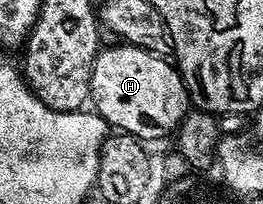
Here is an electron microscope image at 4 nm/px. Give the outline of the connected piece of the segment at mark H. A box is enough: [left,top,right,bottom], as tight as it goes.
[90,46,190,141]

